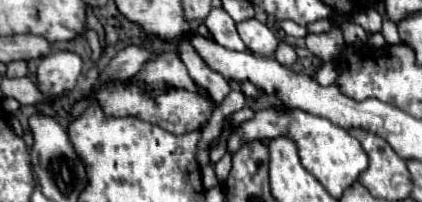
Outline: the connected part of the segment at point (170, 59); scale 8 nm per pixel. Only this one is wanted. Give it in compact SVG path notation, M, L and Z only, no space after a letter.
M161 53L159 59L149 61L133 79L139 79L139 81L147 83L149 87L155 87L155 93L161 93L161 89L165 85L173 85L173 87L183 87L187 91L205 93L203 89L199 89L193 83L193 79L189 77L185 65L177 57L177 53Z

